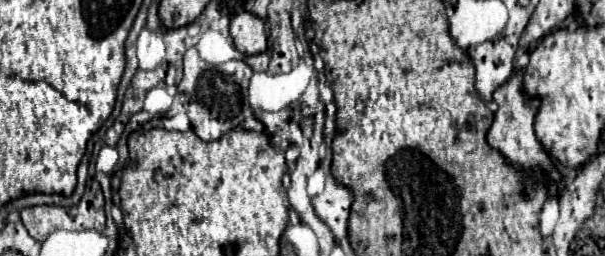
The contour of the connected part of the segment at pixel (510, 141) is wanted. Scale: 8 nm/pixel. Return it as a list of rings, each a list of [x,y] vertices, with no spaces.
[[[515,71],[513,77],[509,77],[509,81],[505,85],[501,85],[501,89],[497,89],[493,93],[495,103],[499,105],[497,113],[495,113],[495,121],[489,129],[489,145],[499,149],[503,153],[503,157],[515,165],[515,167],[523,167],[523,169],[543,169],[549,175],[549,195],[557,193],[557,181],[559,181],[559,173],[555,169],[555,165],[551,163],[551,159],[547,157],[547,153],[543,151],[539,139],[535,137],[533,131],[533,117],[539,109],[539,99],[537,97],[529,97],[523,89],[523,71]]]

